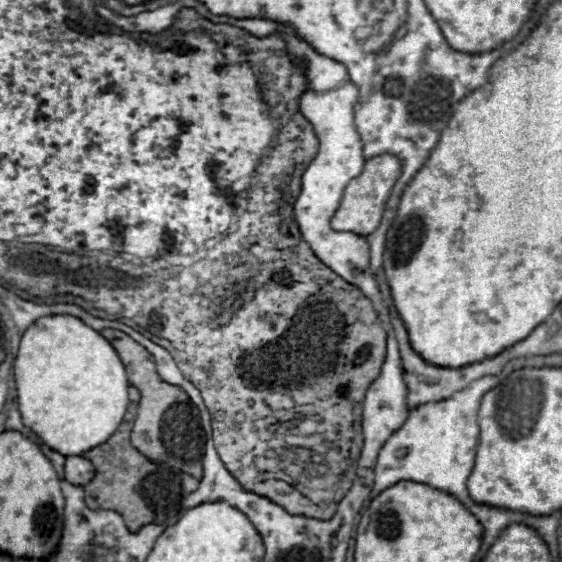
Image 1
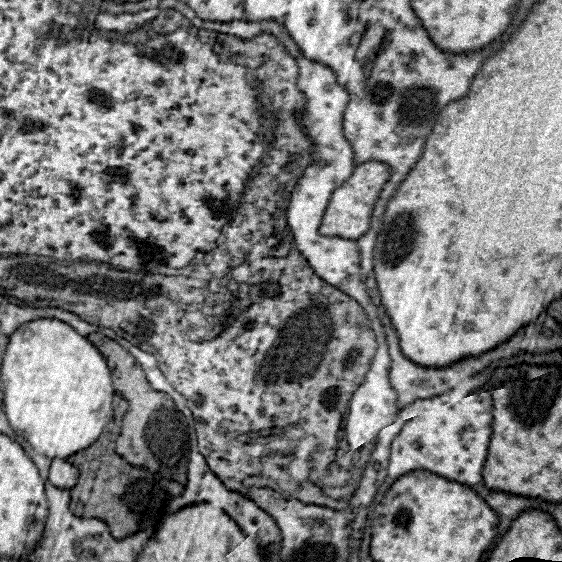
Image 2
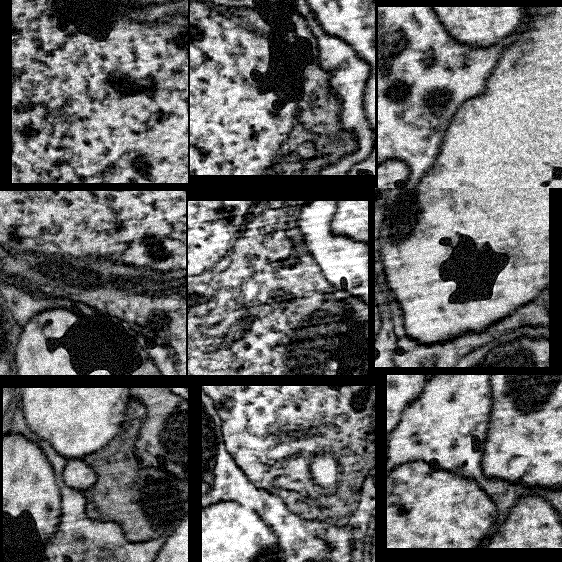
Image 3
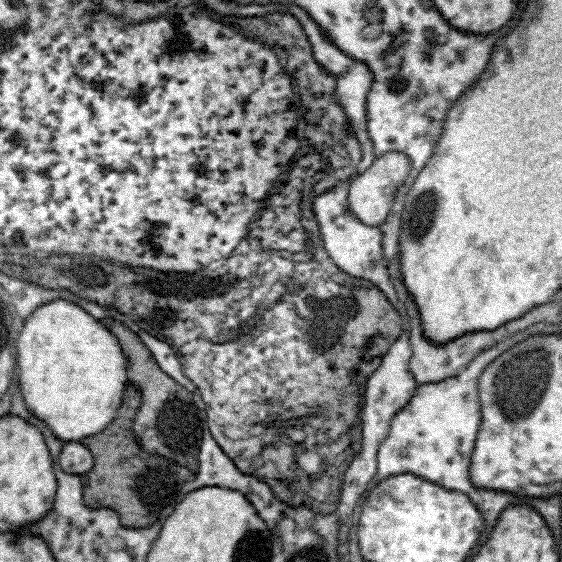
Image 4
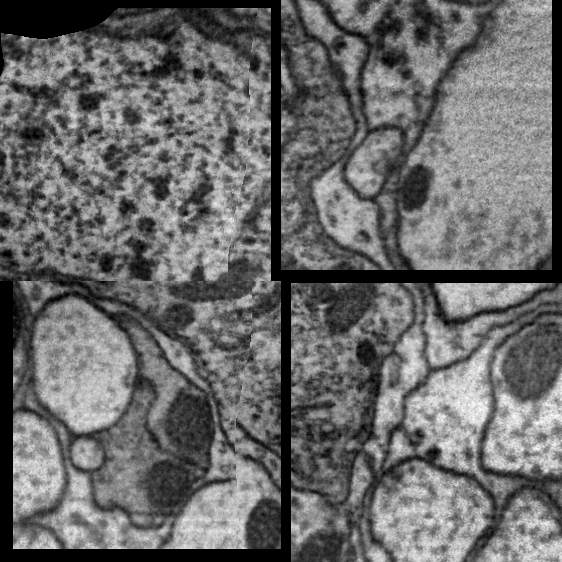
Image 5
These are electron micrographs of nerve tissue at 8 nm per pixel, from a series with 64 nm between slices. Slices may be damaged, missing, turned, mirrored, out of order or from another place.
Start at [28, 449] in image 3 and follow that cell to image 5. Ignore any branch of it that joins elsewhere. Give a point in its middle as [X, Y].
[25, 474]

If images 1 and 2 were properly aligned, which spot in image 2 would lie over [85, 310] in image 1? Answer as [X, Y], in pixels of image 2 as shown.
[71, 318]

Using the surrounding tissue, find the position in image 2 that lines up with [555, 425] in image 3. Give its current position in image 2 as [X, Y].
[557, 432]

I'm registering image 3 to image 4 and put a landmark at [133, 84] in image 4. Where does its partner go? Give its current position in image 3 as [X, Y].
[145, 79]

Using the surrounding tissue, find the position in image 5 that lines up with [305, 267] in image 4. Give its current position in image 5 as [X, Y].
[296, 242]

